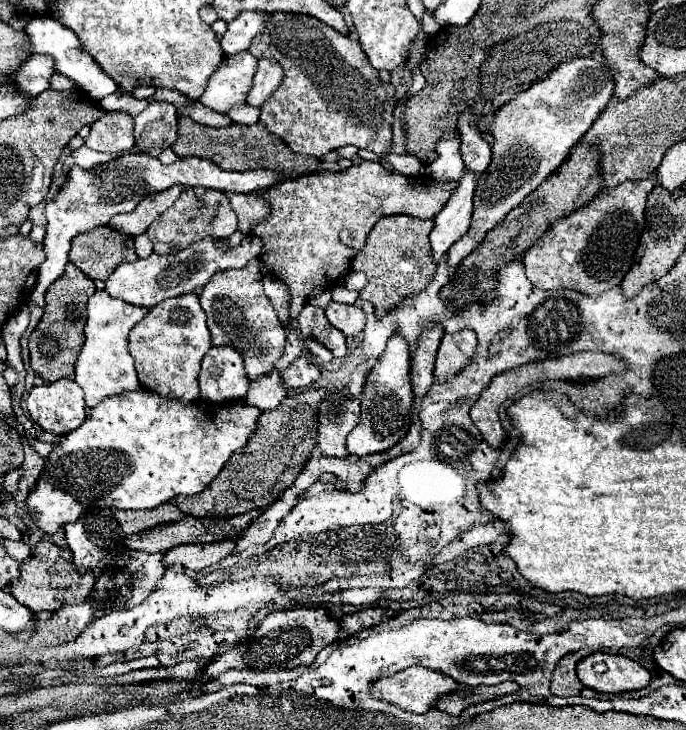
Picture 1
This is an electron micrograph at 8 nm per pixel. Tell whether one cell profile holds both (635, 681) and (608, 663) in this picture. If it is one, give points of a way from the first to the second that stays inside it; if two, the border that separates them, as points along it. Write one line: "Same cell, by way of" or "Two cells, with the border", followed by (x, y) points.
Same cell, by way of (626, 664)

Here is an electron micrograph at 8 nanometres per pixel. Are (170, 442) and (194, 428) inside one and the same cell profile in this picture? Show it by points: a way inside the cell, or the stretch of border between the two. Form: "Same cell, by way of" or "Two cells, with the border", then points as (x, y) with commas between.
Same cell, by way of (168, 430)

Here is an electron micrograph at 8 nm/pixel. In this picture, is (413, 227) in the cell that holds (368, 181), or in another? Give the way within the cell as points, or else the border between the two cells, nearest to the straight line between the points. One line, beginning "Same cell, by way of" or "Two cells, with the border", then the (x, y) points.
Two cells, with the border (352, 270), (351, 262), (365, 245), (367, 236), (373, 229), (373, 226), (381, 218), (404, 214), (421, 218), (421, 220), (434, 220)

